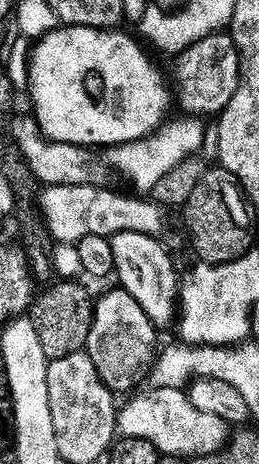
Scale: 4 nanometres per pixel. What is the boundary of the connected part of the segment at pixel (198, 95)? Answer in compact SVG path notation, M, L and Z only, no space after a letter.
M230 33L203 37L179 56L181 61L181 96L186 115L198 118L222 115L242 83L242 55Z

